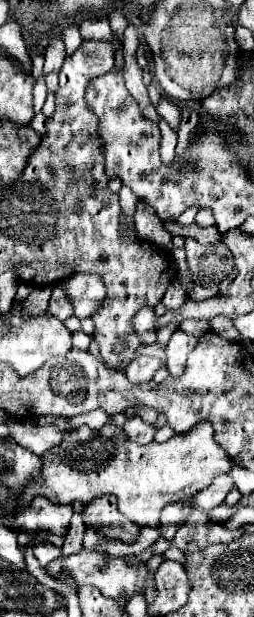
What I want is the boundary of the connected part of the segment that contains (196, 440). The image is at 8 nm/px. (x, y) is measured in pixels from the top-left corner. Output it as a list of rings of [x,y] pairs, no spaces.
[[[112,424],[100,430],[82,426],[66,432],[62,444],[46,450],[40,458],[40,474],[44,482],[30,482],[22,492],[16,494],[18,510],[28,508],[36,496],[44,496],[58,504],[88,504],[94,498],[114,494],[118,500],[118,510],[124,516],[138,526],[152,528],[158,526],[158,516],[166,504],[180,498],[190,498],[192,494],[208,488],[216,476],[232,470],[228,454],[220,450],[214,440],[214,430],[208,424],[200,424],[186,436],[174,436],[164,444],[150,442],[146,446],[132,442],[122,428],[114,428]]]

